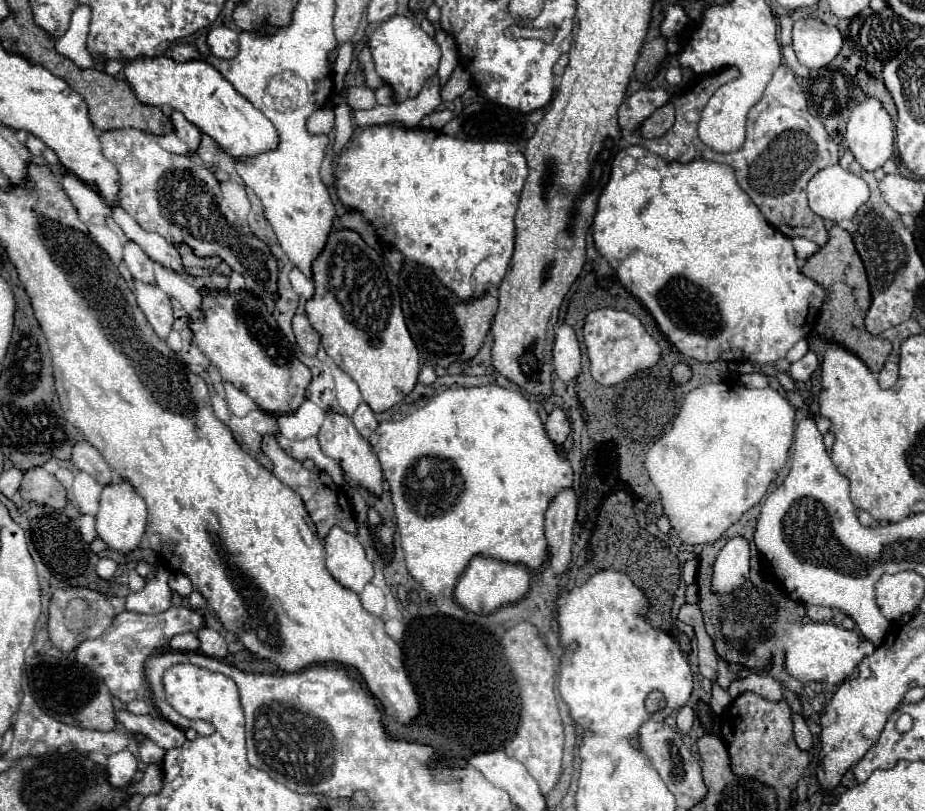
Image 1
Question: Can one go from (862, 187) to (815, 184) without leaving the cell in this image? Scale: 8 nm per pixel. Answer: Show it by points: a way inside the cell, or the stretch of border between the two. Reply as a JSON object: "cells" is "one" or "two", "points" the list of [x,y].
{"cells":"one","points":[[839,187]]}

